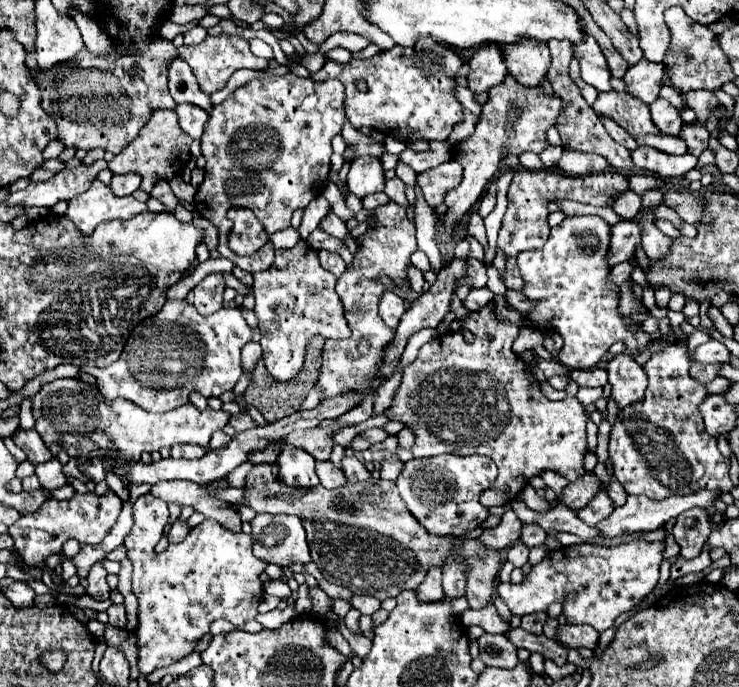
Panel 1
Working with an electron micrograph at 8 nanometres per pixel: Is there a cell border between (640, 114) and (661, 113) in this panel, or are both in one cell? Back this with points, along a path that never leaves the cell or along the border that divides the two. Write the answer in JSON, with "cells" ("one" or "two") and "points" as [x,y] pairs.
{"cells":"two","points":[[649,105],[652,120],[654,121],[654,124],[663,132],[663,135],[679,135]]}

